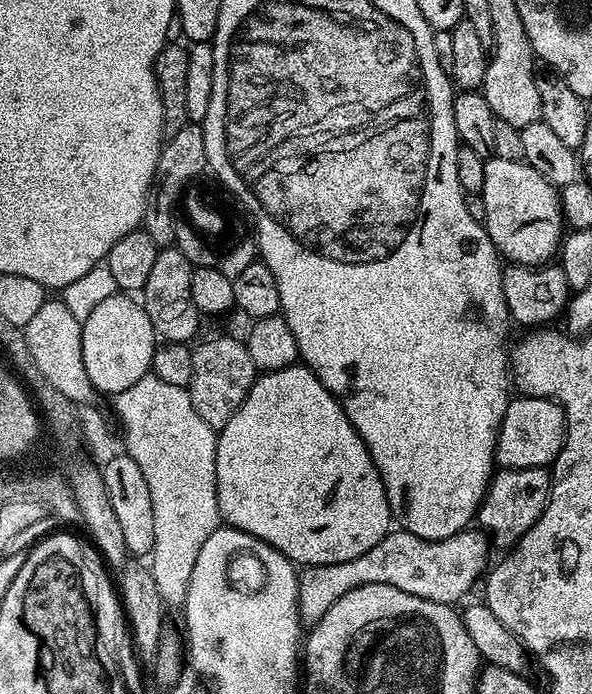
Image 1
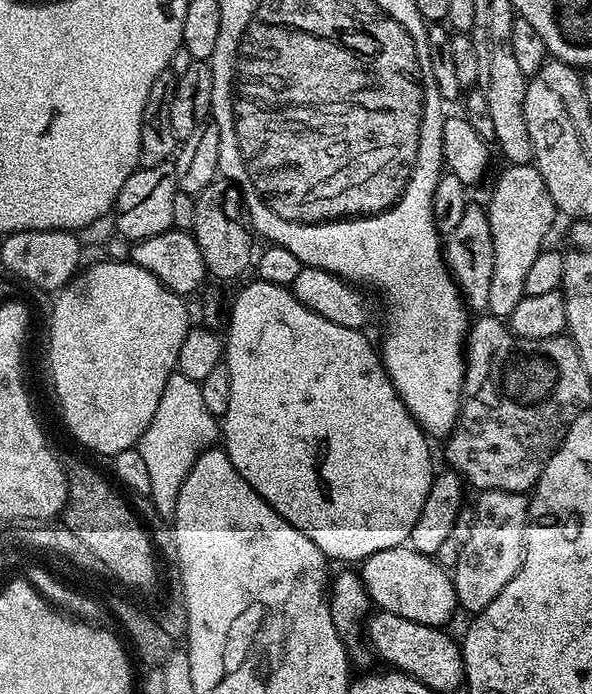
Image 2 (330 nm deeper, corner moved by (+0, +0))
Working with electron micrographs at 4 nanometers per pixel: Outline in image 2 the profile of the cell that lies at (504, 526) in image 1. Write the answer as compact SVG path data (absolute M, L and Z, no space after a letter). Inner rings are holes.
M483 490L474 503L474 526L470 538L459 545L460 557L456 560L456 569L450 575L456 591L456 602L468 614L486 610L498 594L502 594L506 582L518 574L524 557L524 535L528 525L529 497L522 492L510 490Z

